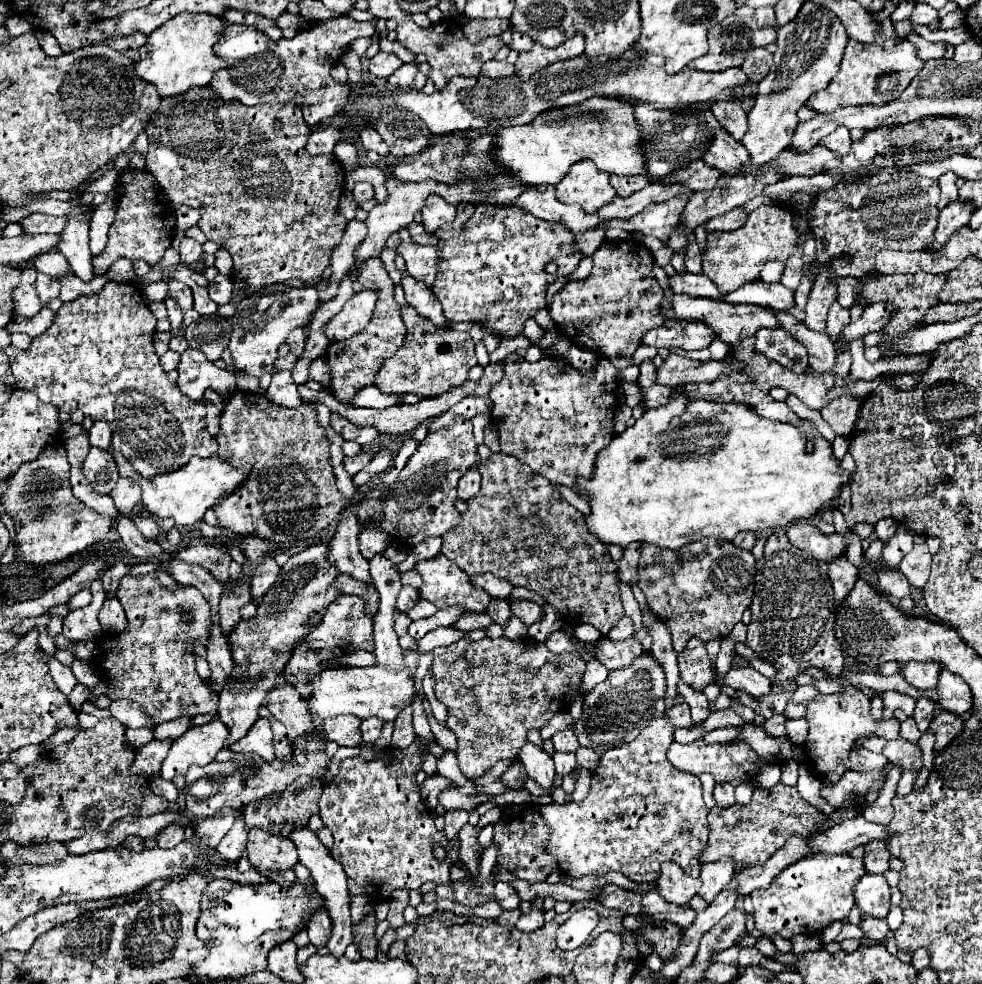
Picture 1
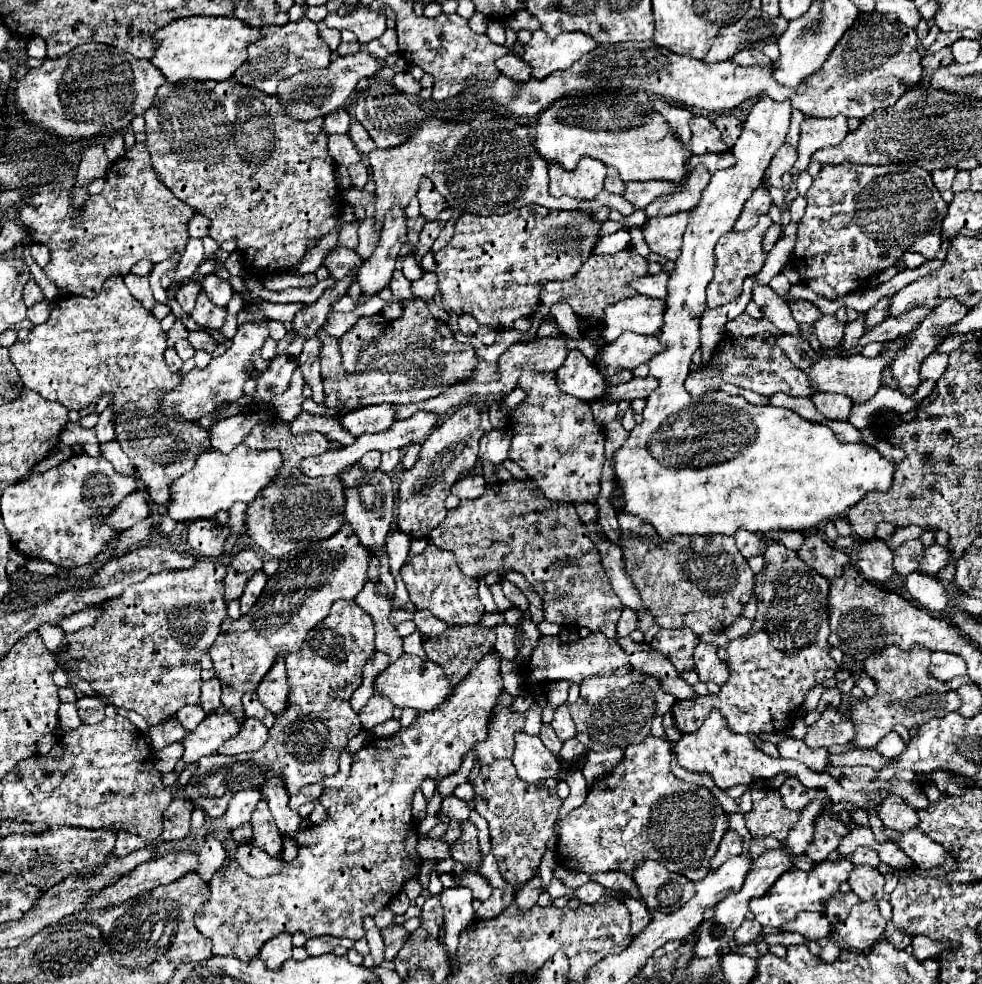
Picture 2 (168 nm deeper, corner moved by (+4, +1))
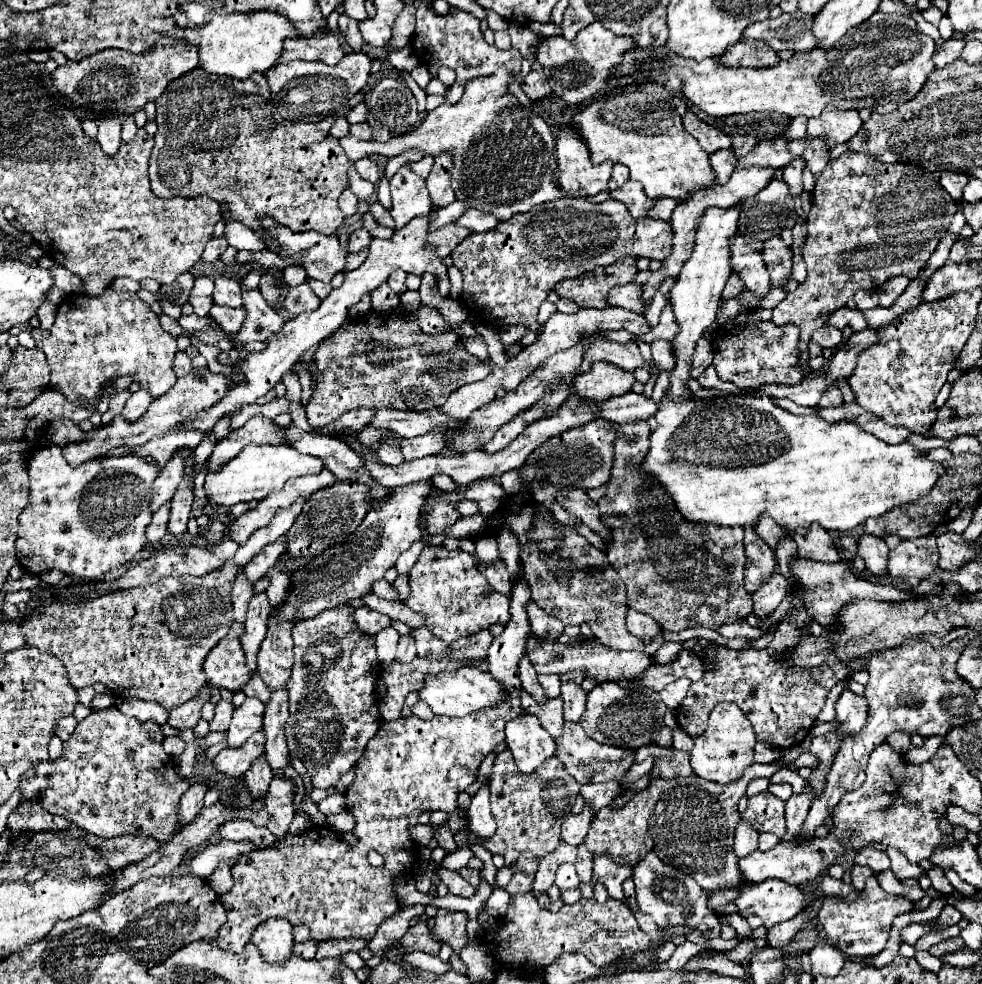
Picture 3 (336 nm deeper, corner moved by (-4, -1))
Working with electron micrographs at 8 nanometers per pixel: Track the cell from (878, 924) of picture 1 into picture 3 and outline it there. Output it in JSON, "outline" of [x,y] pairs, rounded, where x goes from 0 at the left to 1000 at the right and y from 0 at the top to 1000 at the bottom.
{"outline":[[[888,890],[888,894],[884,894],[884,902],[878,904],[878,913],[872,917],[862,919],[851,913],[839,913],[839,919],[833,927],[833,937],[837,939],[837,943],[841,947],[843,959],[853,963],[857,970],[862,970],[866,974],[886,974],[900,965],[908,935],[914,929],[927,927],[927,925],[929,925],[927,915],[902,909],[894,900],[894,894]]]}

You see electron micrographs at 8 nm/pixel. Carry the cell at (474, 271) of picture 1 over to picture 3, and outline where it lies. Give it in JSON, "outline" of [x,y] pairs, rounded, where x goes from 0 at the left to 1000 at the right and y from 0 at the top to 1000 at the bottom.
{"outline":[[[572,199],[570,203],[564,203],[562,207],[550,207],[550,211],[542,211],[542,215],[536,215],[536,217],[525,217],[521,220],[521,224],[515,224],[515,226],[509,226],[503,234],[497,234],[497,236],[481,236],[479,240],[475,240],[458,258],[460,262],[460,268],[470,276],[470,283],[473,283],[473,291],[470,291],[470,299],[468,299],[468,305],[470,309],[475,311],[475,315],[483,321],[483,325],[487,327],[493,327],[501,333],[511,333],[511,331],[521,331],[521,329],[532,329],[540,335],[546,333],[546,319],[548,319],[548,313],[550,309],[556,305],[558,297],[564,295],[564,289],[568,289],[570,285],[574,283],[585,283],[585,280],[591,280],[599,274],[603,274],[605,270],[619,270],[623,266],[627,266],[629,262],[633,260],[658,260],[658,262],[664,262],[664,264],[676,264],[684,258],[684,242],[686,242],[686,236],[684,236],[684,228],[678,226],[678,224],[666,224],[666,222],[656,222],[656,224],[644,224],[642,215],[637,213],[637,209],[629,203],[617,203],[613,207],[603,207],[601,203],[597,201],[585,201],[585,199]]]}

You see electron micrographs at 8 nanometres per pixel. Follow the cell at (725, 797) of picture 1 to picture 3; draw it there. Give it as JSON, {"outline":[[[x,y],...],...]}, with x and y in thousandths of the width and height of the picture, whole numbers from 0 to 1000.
{"outline":[[[770,791],[770,793],[766,793],[766,795],[762,797],[762,801],[760,801],[760,809],[766,811],[768,807],[778,805],[780,801],[782,801],[782,791]]]}

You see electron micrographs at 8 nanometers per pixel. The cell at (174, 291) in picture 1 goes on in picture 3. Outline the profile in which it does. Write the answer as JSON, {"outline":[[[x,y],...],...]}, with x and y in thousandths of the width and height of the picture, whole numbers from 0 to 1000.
{"outline":[[[200,283],[198,293],[193,297],[193,309],[198,313],[200,321],[210,321],[212,313],[216,311],[216,295],[218,295],[218,285],[216,283]]]}

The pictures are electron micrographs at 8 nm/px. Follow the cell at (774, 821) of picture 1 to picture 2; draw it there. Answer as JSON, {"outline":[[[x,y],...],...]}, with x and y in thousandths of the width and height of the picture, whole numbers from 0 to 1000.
{"outline":[[[772,801],[766,803],[766,823],[758,829],[758,833],[766,852],[786,850],[790,854],[798,854],[813,829],[815,825],[807,825],[796,819],[792,805]]]}

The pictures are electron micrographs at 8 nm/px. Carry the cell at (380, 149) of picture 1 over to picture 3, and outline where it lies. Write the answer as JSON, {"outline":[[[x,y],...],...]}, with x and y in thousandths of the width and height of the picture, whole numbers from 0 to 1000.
{"outline":[[[369,124],[369,126],[358,126],[358,128],[356,128],[356,136],[358,136],[360,140],[365,140],[365,142],[379,142],[379,130],[377,130],[373,124]]]}

